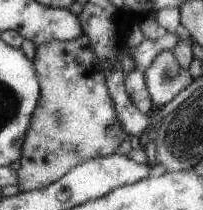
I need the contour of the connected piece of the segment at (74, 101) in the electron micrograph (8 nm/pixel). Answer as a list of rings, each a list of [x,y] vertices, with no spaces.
[[[85,33],[69,42],[51,40],[38,45],[33,61],[40,82],[40,95],[23,142],[21,166],[16,172],[21,191],[45,188],[82,162],[117,152],[117,148],[128,135],[123,130],[123,124],[119,122],[117,108],[101,72],[102,64],[95,58]]]

